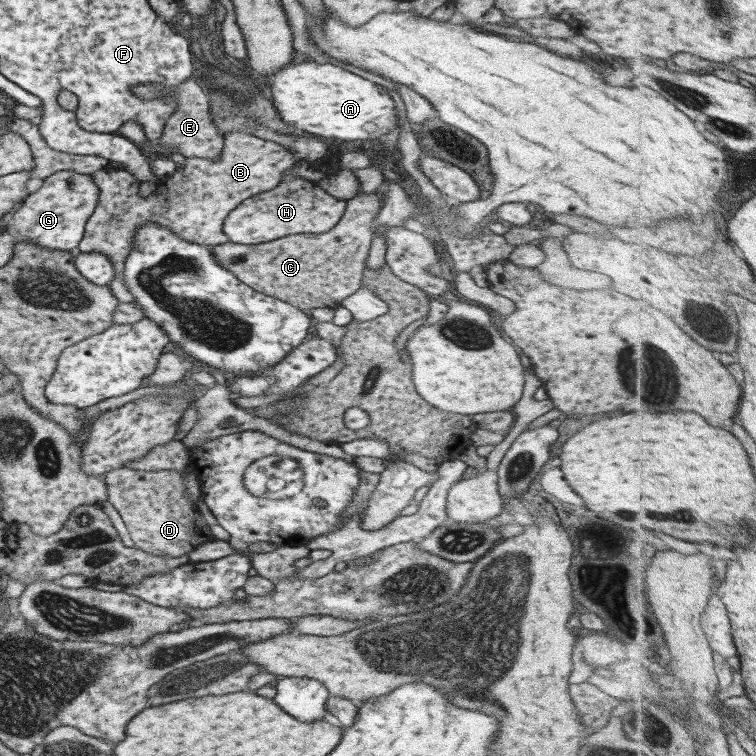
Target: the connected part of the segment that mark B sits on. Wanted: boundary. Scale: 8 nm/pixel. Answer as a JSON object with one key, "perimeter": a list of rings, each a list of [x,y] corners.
{"perimeter":[[[230,132],[223,135],[222,151],[217,157],[217,161],[211,161],[203,158],[184,158],[181,168],[175,168],[175,171],[166,179],[157,185],[157,189],[150,195],[141,197],[137,195],[137,186],[139,184],[135,177],[124,169],[113,170],[97,170],[93,174],[89,174],[92,182],[98,188],[98,199],[96,207],[92,210],[91,216],[84,224],[84,231],[81,240],[78,244],[79,252],[100,252],[110,258],[112,267],[114,268],[114,277],[110,283],[112,295],[118,303],[130,303],[133,301],[131,294],[127,292],[122,279],[123,261],[127,256],[128,250],[132,245],[132,238],[136,228],[143,223],[155,223],[162,227],[167,227],[172,233],[179,235],[182,239],[200,245],[217,246],[225,244],[228,241],[227,236],[223,234],[222,222],[230,210],[233,210],[242,200],[265,192],[266,190],[274,189],[287,170],[291,170],[293,175],[301,178],[306,178],[311,181],[316,181],[319,188],[322,188],[327,194],[339,200],[346,201],[353,198],[360,190],[360,182],[352,175],[350,170],[342,173],[322,177],[321,171],[313,167],[312,162],[297,163],[291,152],[285,150],[281,145],[273,141],[255,137],[249,132]]]}

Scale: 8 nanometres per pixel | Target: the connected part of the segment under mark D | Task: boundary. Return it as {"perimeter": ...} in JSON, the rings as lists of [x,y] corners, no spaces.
{"perimeter":[[[191,464],[180,471],[161,472],[136,471],[121,466],[104,474],[106,501],[121,517],[133,541],[133,548],[155,556],[173,557],[187,554],[195,547],[215,540],[194,503],[189,502],[187,498],[184,476],[190,473],[193,473]]]}

